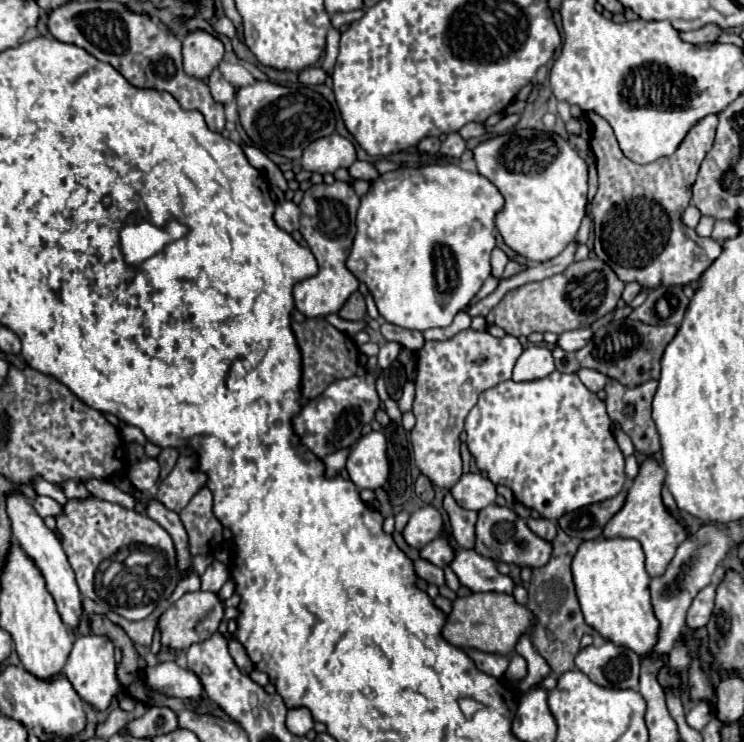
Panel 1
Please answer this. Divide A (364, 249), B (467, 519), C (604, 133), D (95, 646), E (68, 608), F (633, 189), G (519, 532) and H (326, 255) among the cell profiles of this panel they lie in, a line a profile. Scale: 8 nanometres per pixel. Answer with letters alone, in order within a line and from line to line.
A
B
C F
D
E
G
H

